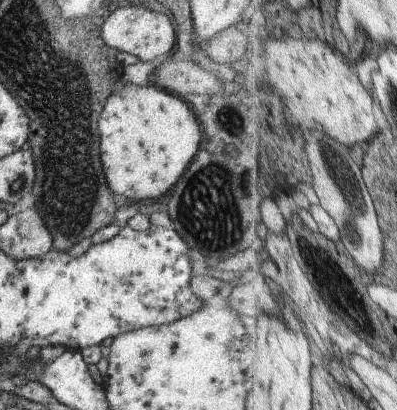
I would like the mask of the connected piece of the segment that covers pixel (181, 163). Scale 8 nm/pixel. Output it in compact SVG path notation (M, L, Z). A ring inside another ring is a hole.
M152 82L144 85L127 83L120 93L109 95L100 113L100 159L110 191L123 195L129 203L156 201L167 195L197 155L202 141L202 130L197 112L180 96L158 89Z

